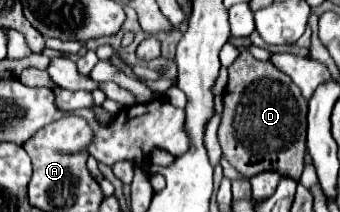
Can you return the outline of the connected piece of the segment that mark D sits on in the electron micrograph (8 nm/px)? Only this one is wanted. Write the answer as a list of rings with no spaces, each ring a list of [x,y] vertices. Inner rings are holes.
[[[242,50],[228,68],[228,84],[222,100],[224,112],[218,140],[228,162],[246,178],[262,170],[274,170],[280,176],[290,174],[298,182],[304,168],[308,114],[308,100],[298,86],[270,62],[256,60],[250,52]]]

